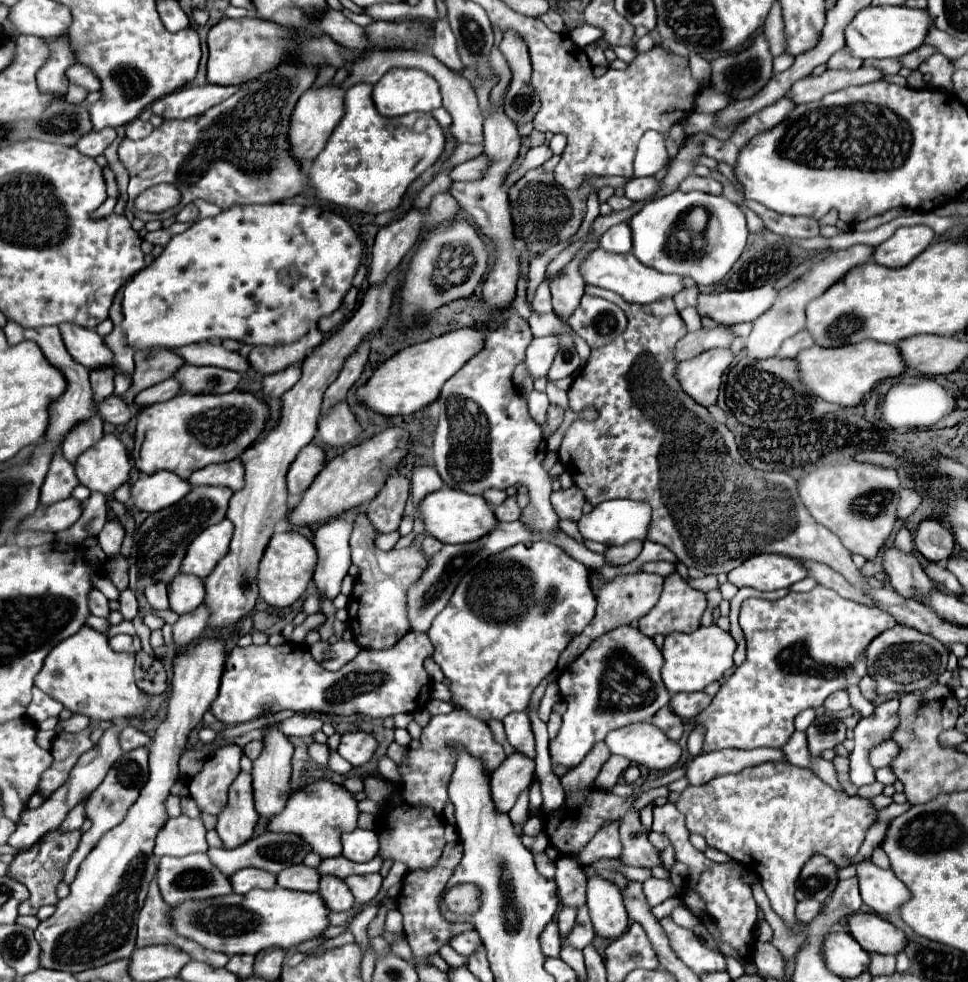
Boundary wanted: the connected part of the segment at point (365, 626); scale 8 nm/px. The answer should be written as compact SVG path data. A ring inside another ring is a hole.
M358 513L352 523L354 529L350 537L350 547L352 547L352 563L358 567L358 577L348 603L348 625L360 649L374 649L374 651L390 649L410 631L406 595L408 589L420 581L422 573L428 567L428 561L424 553L414 545L408 545L404 549L380 551L374 545L378 531L374 529L366 513Z

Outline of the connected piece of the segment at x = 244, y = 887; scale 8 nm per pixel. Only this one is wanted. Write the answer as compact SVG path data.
M248 867L248 869L242 869L242 871L234 873L230 877L230 881L232 881L234 893L240 893L240 895L244 895L252 889L274 889L278 885L274 873L254 869L254 867Z

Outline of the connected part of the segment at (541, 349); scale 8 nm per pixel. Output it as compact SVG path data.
M540 337L540 339L532 339L528 351L526 351L526 367L532 375L532 379L544 377L558 353L558 337Z

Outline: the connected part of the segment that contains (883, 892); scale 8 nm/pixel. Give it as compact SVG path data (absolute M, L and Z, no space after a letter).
M862 861L858 863L856 877L862 901L880 915L896 913L906 901L910 901L910 889L898 881L890 869L880 869L872 861Z

